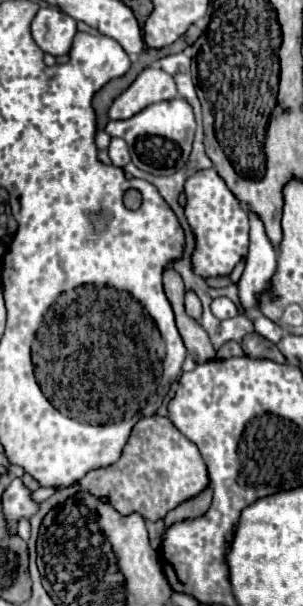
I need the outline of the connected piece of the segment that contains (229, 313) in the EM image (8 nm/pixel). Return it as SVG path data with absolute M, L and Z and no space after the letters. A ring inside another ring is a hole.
M215 298L211 304L211 310L217 318L225 320L225 318L233 318L237 316L237 306L229 300L229 298Z

